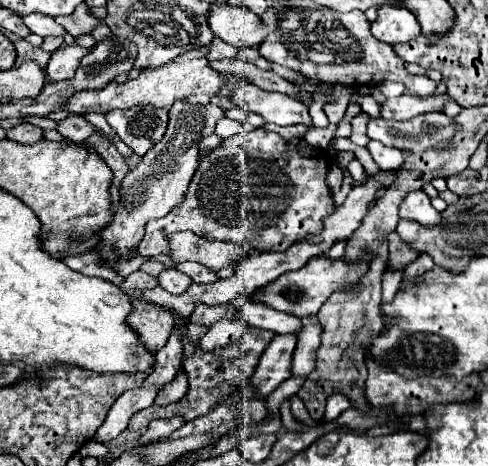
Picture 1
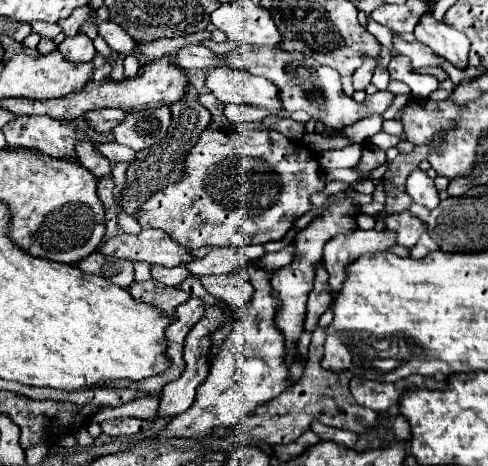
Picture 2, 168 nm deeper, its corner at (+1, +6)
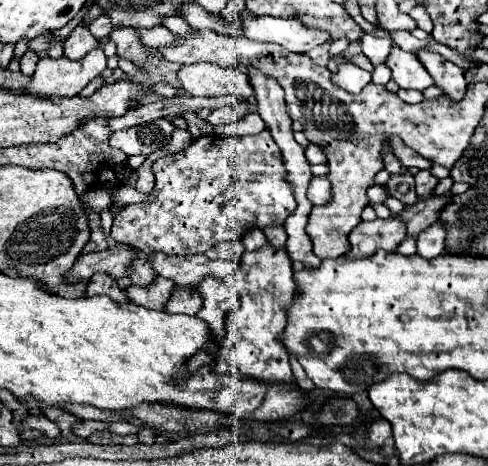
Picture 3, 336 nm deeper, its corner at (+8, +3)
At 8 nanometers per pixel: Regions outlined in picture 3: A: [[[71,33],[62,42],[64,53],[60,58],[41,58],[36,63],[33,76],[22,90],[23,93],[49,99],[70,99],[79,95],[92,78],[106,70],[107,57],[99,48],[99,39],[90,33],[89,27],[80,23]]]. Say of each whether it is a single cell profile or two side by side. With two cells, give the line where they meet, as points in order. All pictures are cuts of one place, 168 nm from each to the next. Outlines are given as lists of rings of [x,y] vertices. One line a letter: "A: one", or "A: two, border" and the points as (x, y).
A: two, border (98, 47), (93, 48), (79, 59), (70, 59), (63, 55)

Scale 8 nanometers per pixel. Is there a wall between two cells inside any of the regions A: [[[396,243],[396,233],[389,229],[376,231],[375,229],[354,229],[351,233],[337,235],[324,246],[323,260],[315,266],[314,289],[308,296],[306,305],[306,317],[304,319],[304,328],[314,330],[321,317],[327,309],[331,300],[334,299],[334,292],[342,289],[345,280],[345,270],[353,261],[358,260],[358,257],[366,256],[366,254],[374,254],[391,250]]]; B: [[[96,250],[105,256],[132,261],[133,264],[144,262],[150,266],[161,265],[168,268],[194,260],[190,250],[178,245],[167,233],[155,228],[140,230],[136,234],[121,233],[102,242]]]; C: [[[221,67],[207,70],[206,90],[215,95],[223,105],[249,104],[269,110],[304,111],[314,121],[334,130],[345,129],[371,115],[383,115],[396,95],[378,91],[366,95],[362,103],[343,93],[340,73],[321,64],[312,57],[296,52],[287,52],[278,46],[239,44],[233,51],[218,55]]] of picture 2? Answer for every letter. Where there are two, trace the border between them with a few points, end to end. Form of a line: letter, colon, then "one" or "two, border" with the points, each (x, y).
A: two, border (321, 262), (327, 272), (327, 285), (333, 292)
B: one
C: two, border (222, 66), (247, 70), (255, 75), (267, 78), (278, 91), (278, 100), (282, 107)

